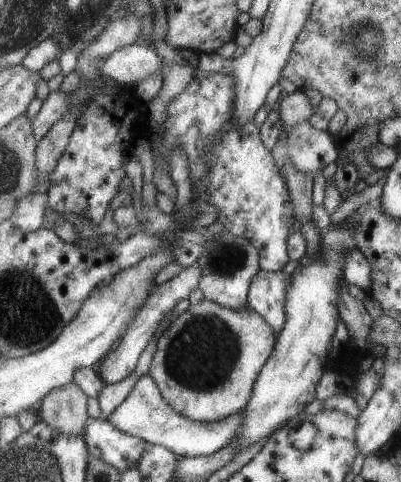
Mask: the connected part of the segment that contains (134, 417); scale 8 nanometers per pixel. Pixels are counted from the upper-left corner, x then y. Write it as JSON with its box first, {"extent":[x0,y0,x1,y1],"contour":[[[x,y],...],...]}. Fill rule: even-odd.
{"extent":[108,373,246,459],"contour":[[[148,373],[138,379],[138,383],[134,385],[134,389],[126,401],[108,417],[108,423],[112,423],[116,429],[120,429],[128,435],[139,437],[151,444],[163,445],[177,453],[181,459],[207,456],[224,446],[228,446],[238,435],[242,421],[244,421],[244,415],[246,413],[240,411],[217,422],[190,419],[176,411],[164,399],[156,380]]]}

